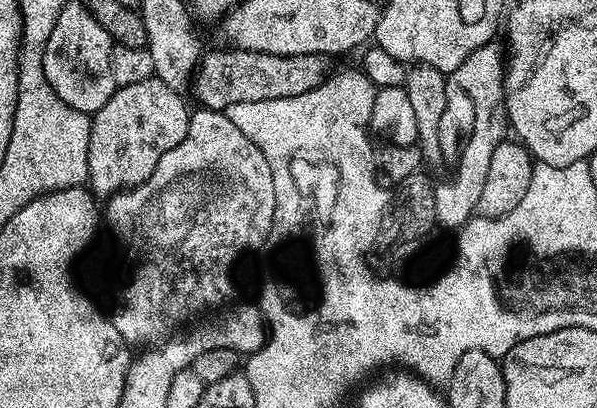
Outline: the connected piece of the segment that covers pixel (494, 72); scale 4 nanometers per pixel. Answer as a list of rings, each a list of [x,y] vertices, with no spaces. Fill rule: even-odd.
[[[492,41],[473,49],[457,69],[450,72],[449,83],[461,94],[467,95],[471,106],[471,136],[459,155],[459,164],[455,167],[455,176],[448,183],[435,183],[435,217],[440,224],[458,229],[478,212],[481,201],[481,188],[485,186],[485,177],[489,174],[489,157],[493,149],[501,145],[509,131],[503,98],[503,77],[505,74],[505,51],[498,42]]]

